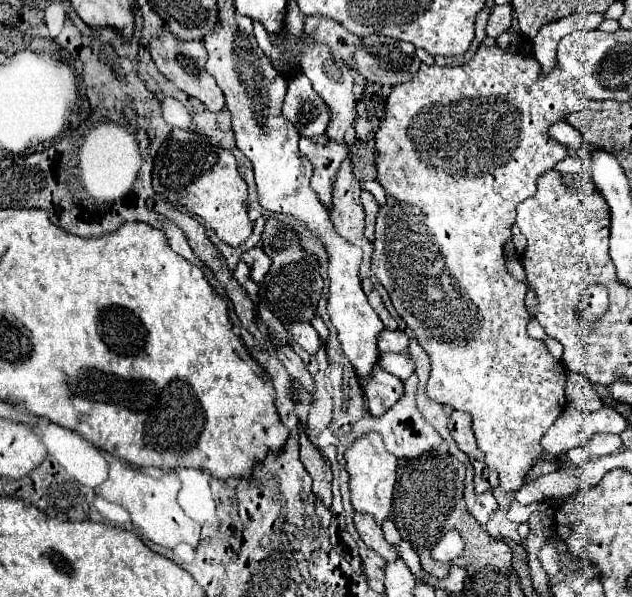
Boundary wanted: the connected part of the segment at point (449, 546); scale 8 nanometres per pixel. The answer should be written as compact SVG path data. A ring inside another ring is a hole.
M448 532L448 534L434 546L434 560L454 560L456 556L462 554L462 550L464 550L462 538L458 536L458 540L456 540L456 536L454 536L452 532Z

